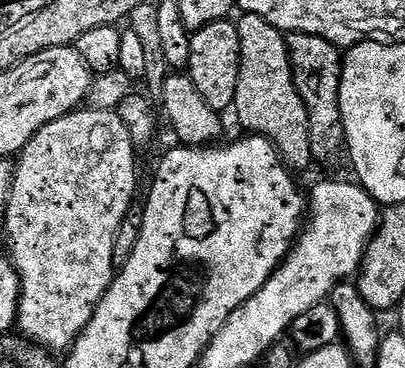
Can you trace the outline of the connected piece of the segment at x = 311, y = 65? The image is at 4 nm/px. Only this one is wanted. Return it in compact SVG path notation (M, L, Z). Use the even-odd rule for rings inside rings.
M290 32L287 39L295 90L299 90L299 98L303 98L303 106L307 106L307 122L311 130L311 154L318 165L333 164L340 156L342 159L346 151L345 131L341 125L339 110L342 49L315 34Z

